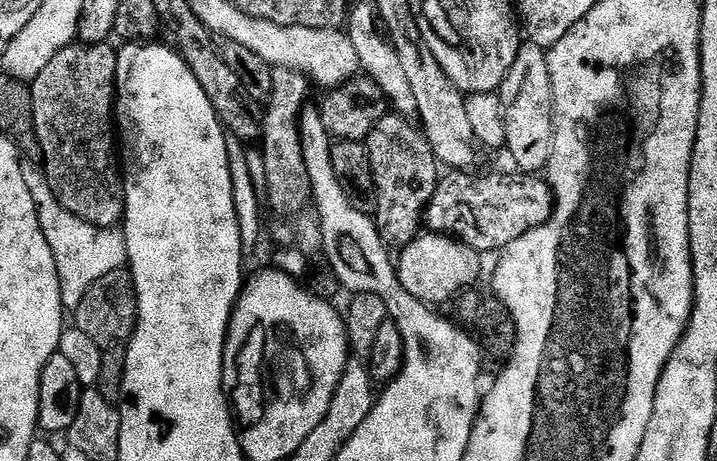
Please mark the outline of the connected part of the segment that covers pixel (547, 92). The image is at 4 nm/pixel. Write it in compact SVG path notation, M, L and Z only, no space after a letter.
M531 42L521 43L514 66L500 85L498 95L504 111L506 152L512 155L513 162L517 164L515 167L521 173L543 173L552 156L552 87L547 51Z

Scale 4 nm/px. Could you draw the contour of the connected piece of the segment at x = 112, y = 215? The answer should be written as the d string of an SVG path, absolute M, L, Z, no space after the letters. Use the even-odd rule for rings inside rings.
M107 42L63 48L30 84L32 127L36 130L39 155L44 155L44 178L64 209L99 228L115 228L124 219L124 177L118 167L118 144L114 139L117 49L111 46ZM62 78L64 102L76 100L76 112L106 112L104 120L100 116L88 116L84 122L74 120L74 126L82 126L74 128L74 148L70 148L72 144L62 144Z

